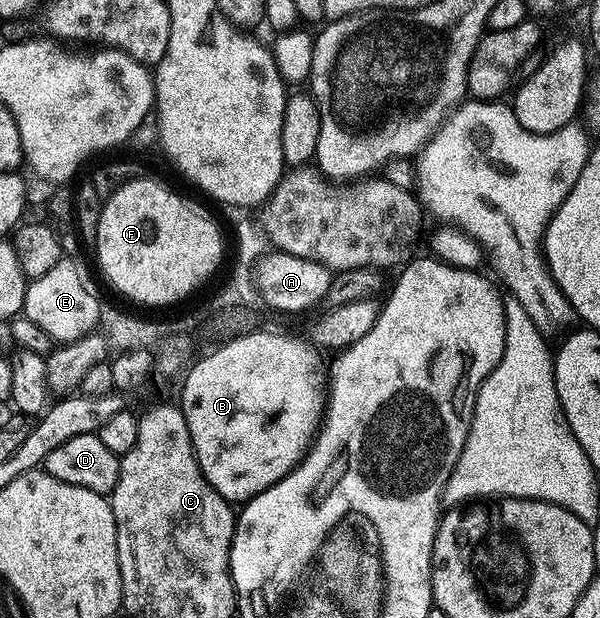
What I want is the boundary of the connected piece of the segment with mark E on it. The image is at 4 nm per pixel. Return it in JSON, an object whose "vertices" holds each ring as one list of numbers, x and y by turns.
{"vertices":[[64,258,57,262,57,266,53,266,53,270,28,283,22,315,27,316,29,322,41,326,41,330,45,330,45,334,49,334,60,345,65,345,83,336,90,336,98,326,104,307,104,301,99,301,99,288,90,270,79,260]]}

